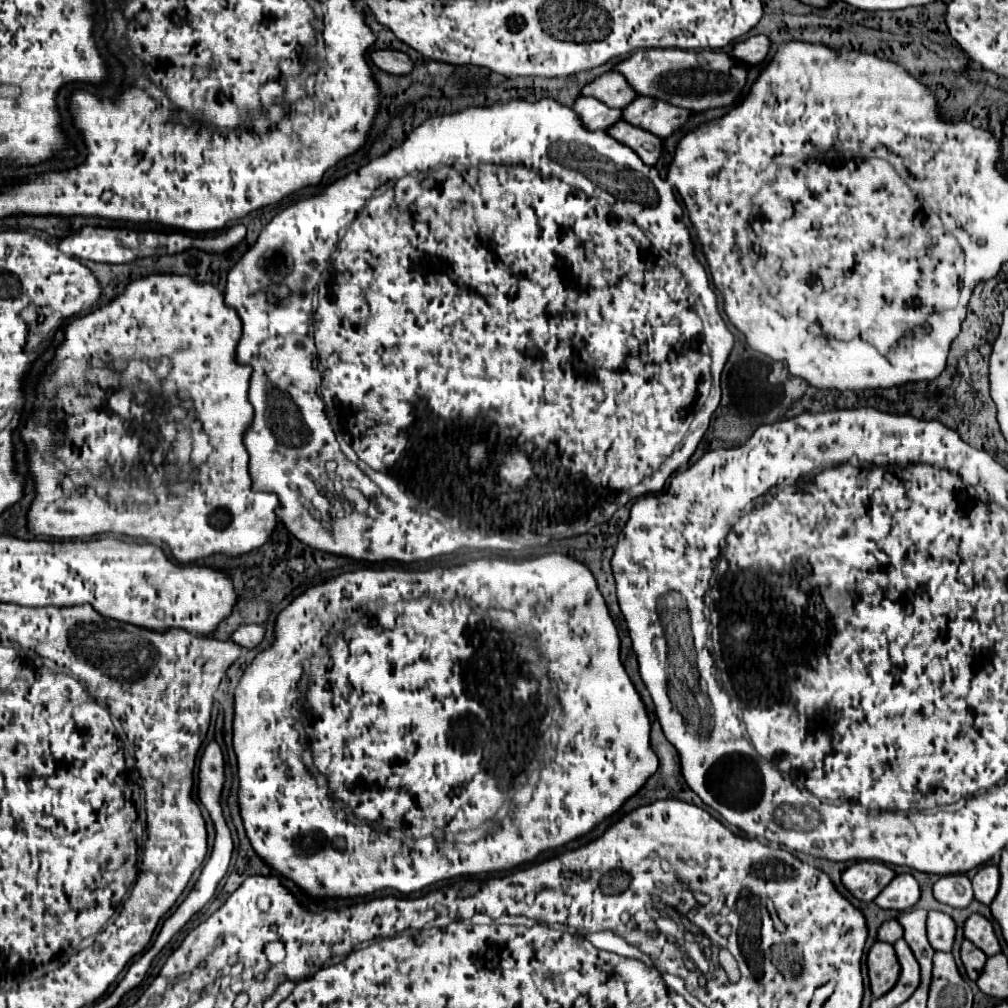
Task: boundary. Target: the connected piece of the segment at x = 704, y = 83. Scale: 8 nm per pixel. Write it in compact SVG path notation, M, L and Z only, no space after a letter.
M650 49L636 51L628 59L614 65L614 71L626 77L638 95L662 99L666 103L704 111L732 105L746 87L746 67L734 63L724 51L682 51L682 49Z

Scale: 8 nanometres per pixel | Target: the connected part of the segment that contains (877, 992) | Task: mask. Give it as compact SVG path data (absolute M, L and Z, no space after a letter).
M876 941L868 951L866 965L868 965L870 989L874 997L880 997L886 991L890 991L890 987L894 987L894 983L900 977L900 963L890 943Z

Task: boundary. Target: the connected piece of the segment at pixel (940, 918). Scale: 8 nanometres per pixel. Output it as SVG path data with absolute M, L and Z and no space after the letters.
M928 911L926 933L928 933L930 945L936 951L952 951L952 943L954 943L954 935L956 935L956 923L952 921L950 915L938 913L938 911Z

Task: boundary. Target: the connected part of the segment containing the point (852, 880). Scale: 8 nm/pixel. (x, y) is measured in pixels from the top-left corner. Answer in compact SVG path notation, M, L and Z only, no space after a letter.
M860 861L842 873L842 885L860 901L872 901L882 887L894 879L894 871L884 863Z

